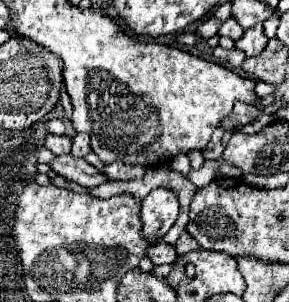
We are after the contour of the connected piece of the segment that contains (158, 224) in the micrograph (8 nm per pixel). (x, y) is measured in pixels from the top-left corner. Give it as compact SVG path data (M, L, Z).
M168 187L152 189L142 201L142 235L148 241L156 241L168 233L178 217L178 197Z

